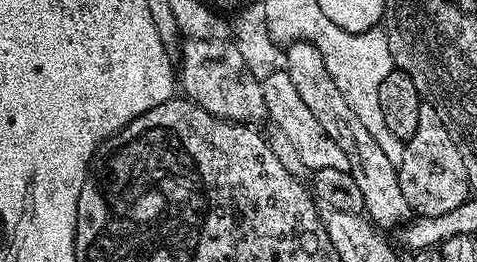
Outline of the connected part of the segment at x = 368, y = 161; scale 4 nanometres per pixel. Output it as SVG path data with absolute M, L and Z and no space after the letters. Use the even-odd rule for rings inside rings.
M295 41L286 47L284 52L284 69L288 77L292 77L292 85L300 92L304 105L308 105L312 117L320 121L324 133L328 133L328 137L332 137L336 145L340 145L340 149L344 149L344 153L350 157L350 176L354 178L356 186L364 196L365 214L382 229L387 229L386 227L392 226L393 223L401 224L409 220L412 212L408 201L404 201L404 193L400 193L395 160L388 153L384 153L384 149L376 145L372 133L368 133L368 129L360 125L356 113L352 113L340 89L336 89L336 81L332 81L332 73L328 73L328 65L324 65L324 57L320 57L316 45Z

